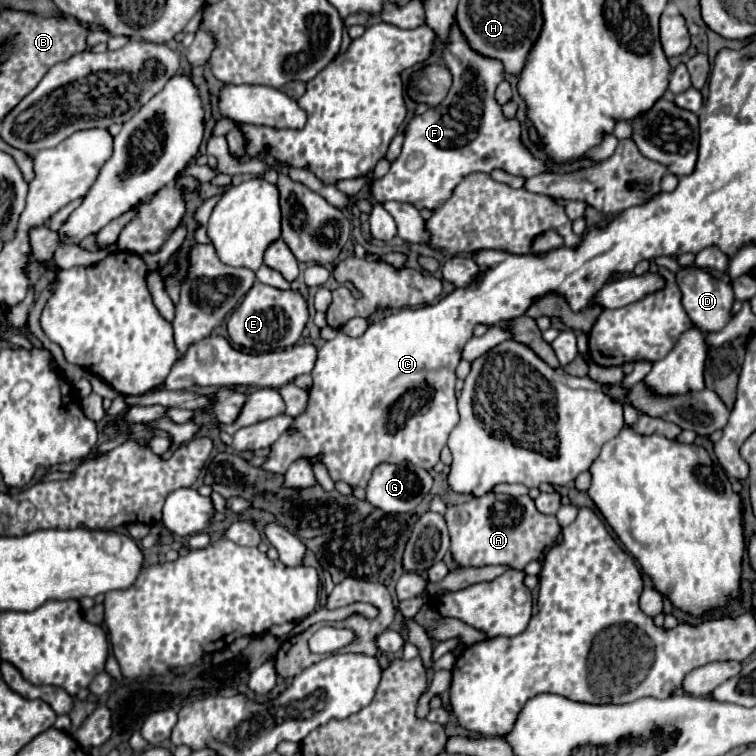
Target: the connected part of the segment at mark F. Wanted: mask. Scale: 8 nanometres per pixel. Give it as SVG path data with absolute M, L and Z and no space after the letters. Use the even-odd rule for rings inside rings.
M458 25L452 29L448 47L442 47L440 39L436 39L434 53L446 61L454 77L450 93L438 107L428 109L408 123L400 157L390 165L390 171L382 179L372 183L374 199L378 203L392 199L410 203L416 209L434 211L450 199L456 185L470 173L490 173L492 169L504 169L526 179L546 173L546 161L538 159L522 143L520 121L516 117L506 119L502 107L494 99L494 91L504 77L502 63L476 55L476 51L464 43Z

